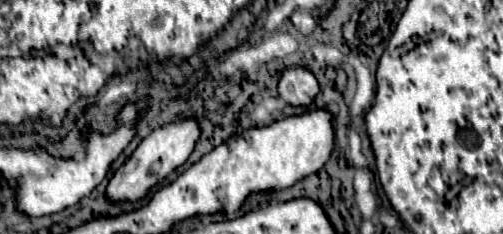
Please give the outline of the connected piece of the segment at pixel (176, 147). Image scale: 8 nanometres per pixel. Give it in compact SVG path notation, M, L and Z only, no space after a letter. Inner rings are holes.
M183 118L179 122L169 122L153 130L147 138L143 138L143 142L131 154L131 158L115 172L115 176L107 186L107 198L113 202L121 200L135 202L143 198L151 186L161 182L165 176L169 176L177 166L181 166L189 158L199 136L201 136L201 124L197 118Z

